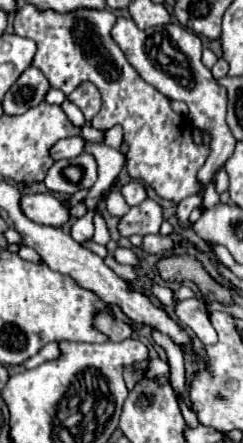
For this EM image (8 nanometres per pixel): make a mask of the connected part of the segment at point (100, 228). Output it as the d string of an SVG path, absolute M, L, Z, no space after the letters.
M97 212L95 218L93 218L93 222L95 222L95 236L93 236L93 242L105 246L105 244L111 240L111 234L109 234L109 230L107 230L107 226L105 226L103 216Z

